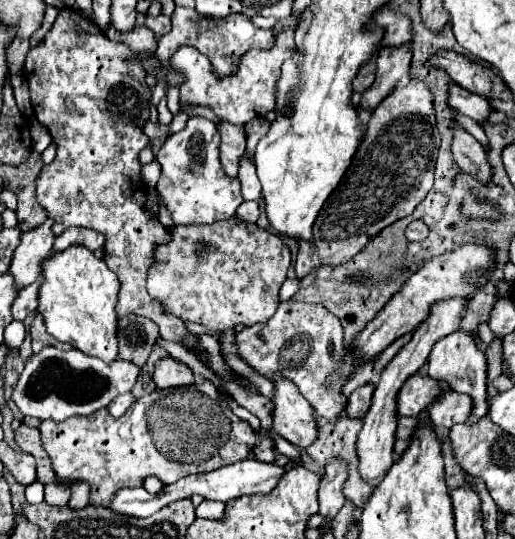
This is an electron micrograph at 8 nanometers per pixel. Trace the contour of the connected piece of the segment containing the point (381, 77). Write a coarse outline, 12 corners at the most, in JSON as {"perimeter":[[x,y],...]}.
{"perimeter":[[406,45],[380,49],[358,113],[376,109],[406,79]]}

